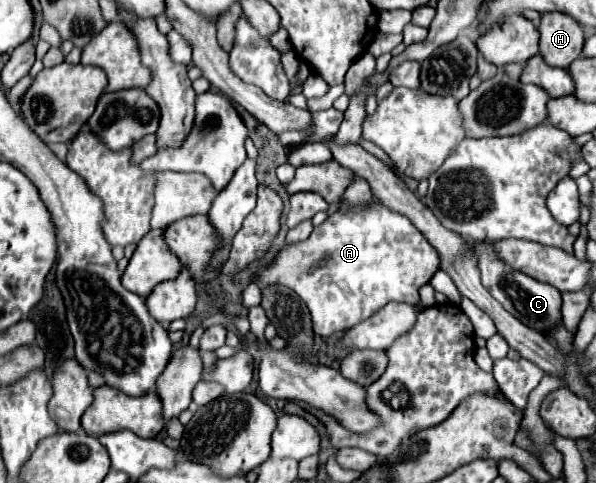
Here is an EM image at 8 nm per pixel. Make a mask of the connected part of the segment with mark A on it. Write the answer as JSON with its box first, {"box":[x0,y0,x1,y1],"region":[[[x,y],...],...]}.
{"box":[252,198,440,336],"region":[[[372,198],[372,202],[364,208],[348,210],[348,212],[334,212],[328,220],[314,228],[308,240],[284,244],[278,254],[256,270],[252,282],[258,284],[260,290],[282,284],[294,290],[308,306],[312,314],[314,334],[316,336],[332,336],[336,332],[346,332],[358,322],[370,318],[376,310],[386,306],[388,302],[406,302],[418,304],[418,288],[428,284],[430,278],[438,272],[440,258],[438,252],[426,242],[426,238],[416,230],[410,220],[390,208],[386,208],[380,200]]]}

